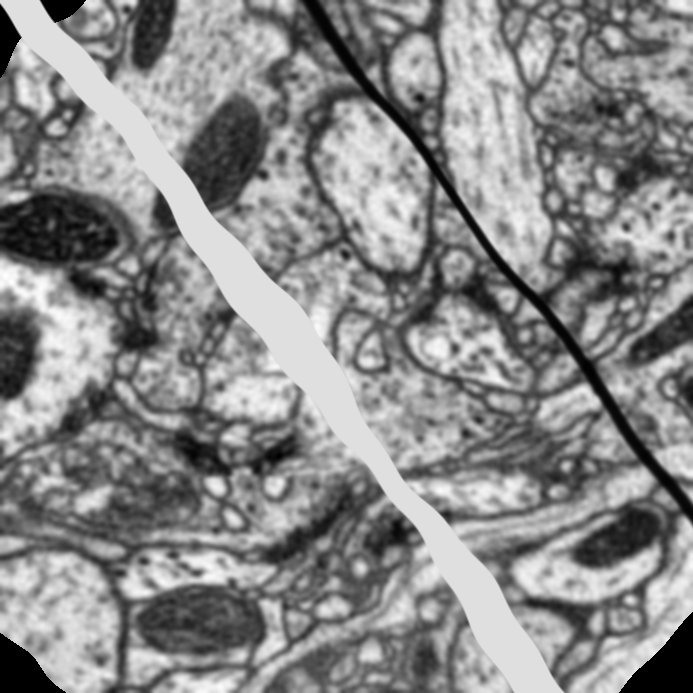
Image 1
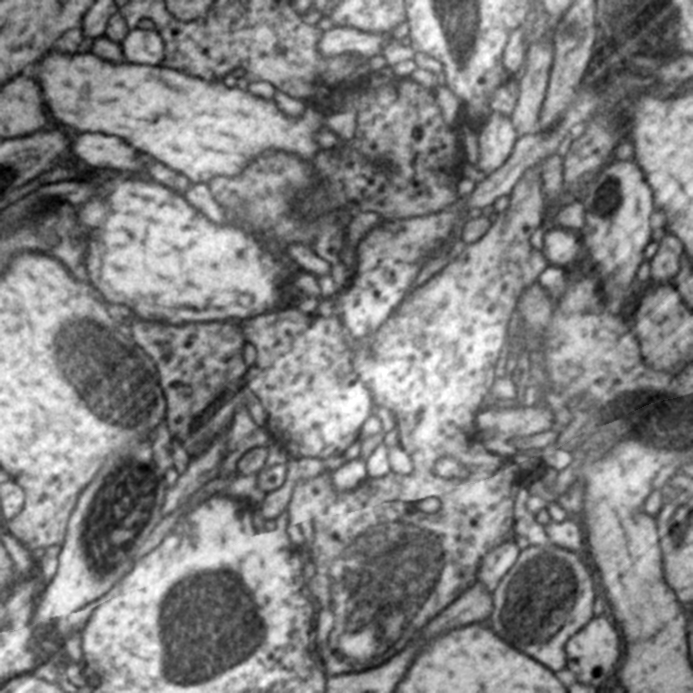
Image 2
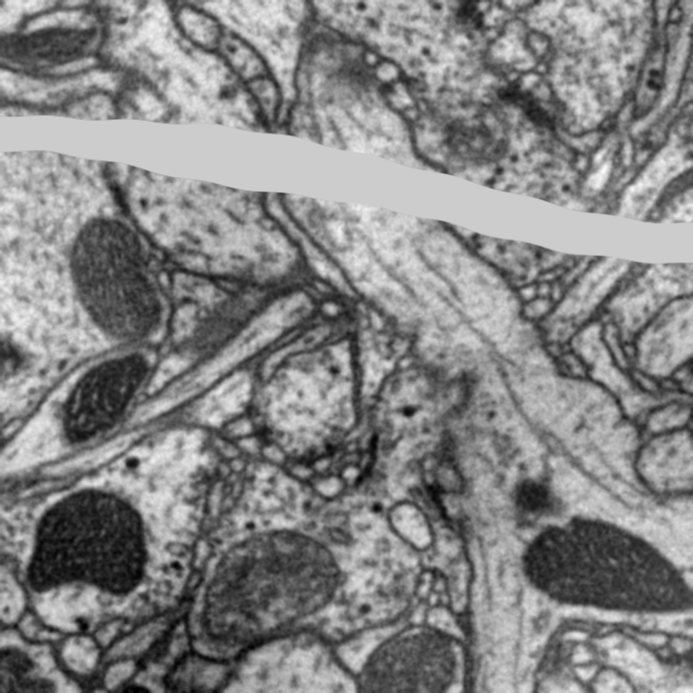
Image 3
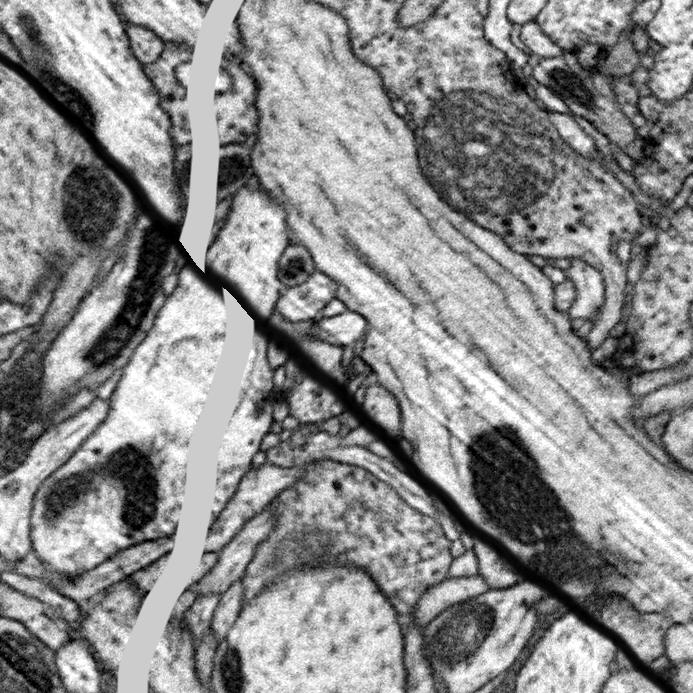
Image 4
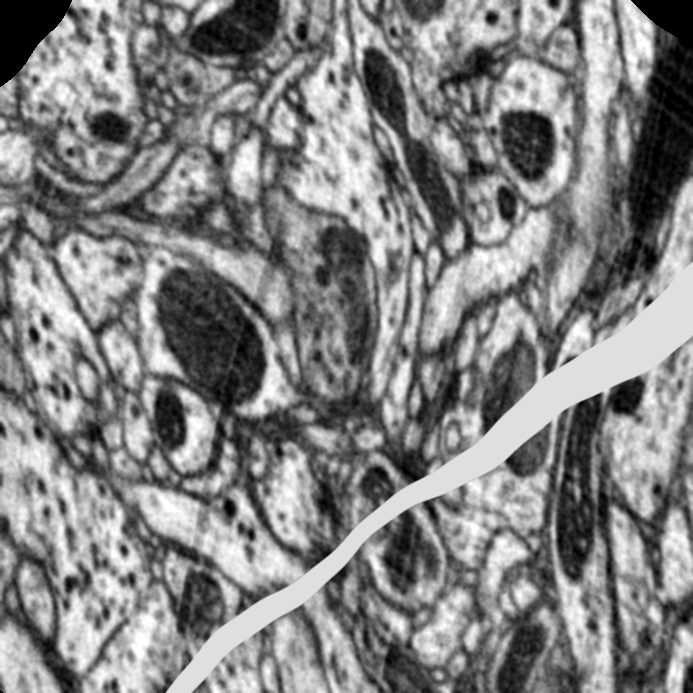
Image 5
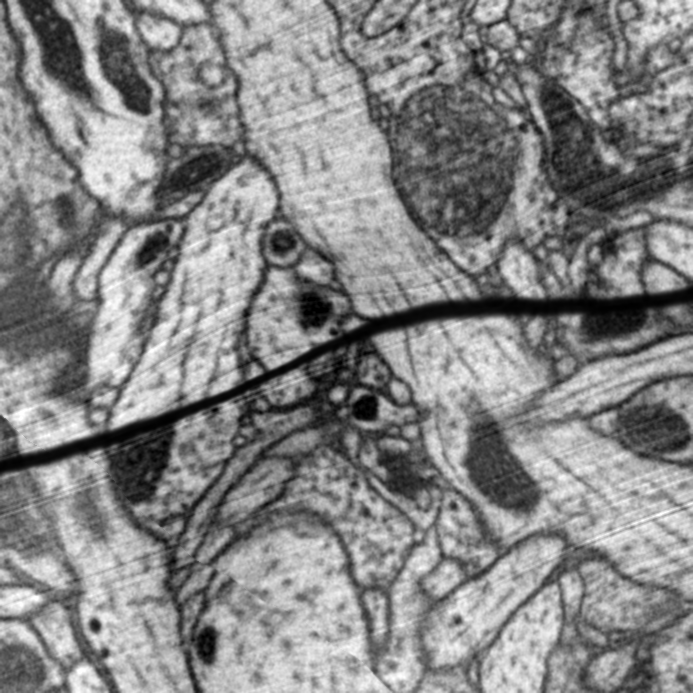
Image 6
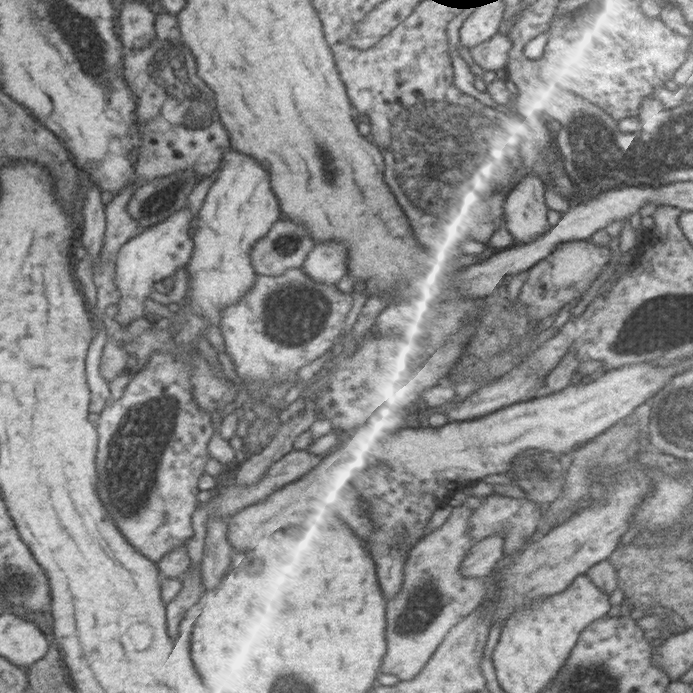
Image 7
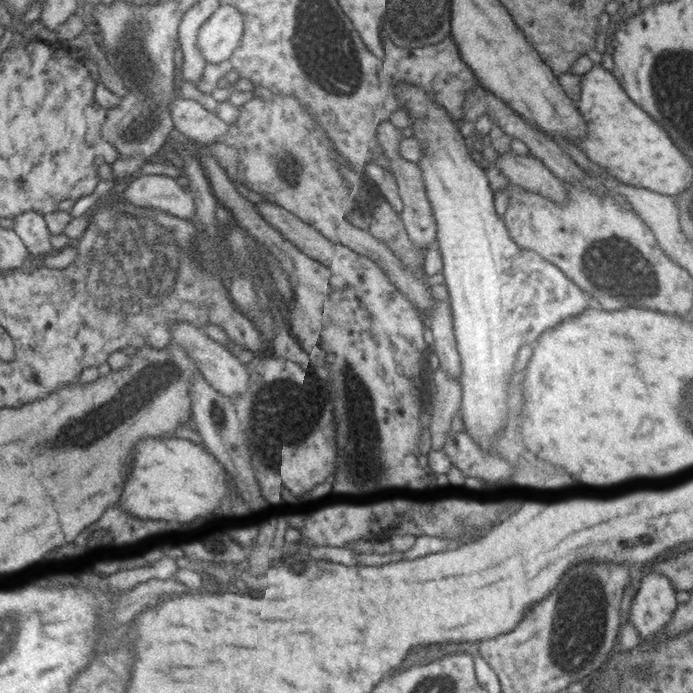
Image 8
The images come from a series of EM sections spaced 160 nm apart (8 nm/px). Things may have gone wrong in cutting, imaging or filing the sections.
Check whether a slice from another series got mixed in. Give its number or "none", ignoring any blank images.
5

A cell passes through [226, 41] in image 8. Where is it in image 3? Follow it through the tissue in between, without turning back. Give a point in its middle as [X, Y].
[676, 335]

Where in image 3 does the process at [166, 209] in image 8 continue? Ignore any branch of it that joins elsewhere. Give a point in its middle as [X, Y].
[587, 345]

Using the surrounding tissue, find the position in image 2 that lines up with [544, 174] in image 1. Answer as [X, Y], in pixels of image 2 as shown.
[268, 90]

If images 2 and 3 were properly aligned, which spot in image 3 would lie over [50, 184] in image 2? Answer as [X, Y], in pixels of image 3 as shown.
[155, 55]

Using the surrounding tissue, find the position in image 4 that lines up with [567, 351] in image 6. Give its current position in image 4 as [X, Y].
[615, 376]

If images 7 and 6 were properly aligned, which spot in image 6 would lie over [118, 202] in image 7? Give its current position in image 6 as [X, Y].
[111, 201]

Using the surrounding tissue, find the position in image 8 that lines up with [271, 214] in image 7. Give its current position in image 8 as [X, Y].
[200, 448]

